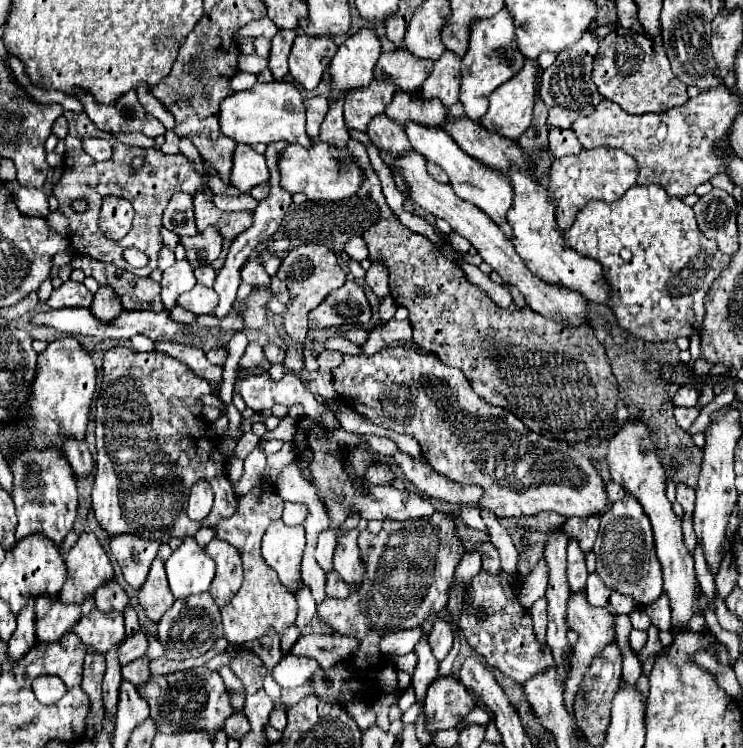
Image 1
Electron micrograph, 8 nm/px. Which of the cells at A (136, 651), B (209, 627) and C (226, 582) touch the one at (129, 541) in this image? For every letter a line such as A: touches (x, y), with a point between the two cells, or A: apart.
A: apart
B: apart
C: apart

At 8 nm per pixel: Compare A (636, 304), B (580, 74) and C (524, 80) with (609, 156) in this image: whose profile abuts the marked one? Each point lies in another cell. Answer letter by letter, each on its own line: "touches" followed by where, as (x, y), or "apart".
A: touches (597, 200)
B: apart
C: apart

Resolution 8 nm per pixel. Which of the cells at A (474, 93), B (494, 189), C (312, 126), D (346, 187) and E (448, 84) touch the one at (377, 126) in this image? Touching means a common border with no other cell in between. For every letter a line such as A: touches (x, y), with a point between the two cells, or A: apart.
A: apart
B: touches (407, 136)
C: apart
D: apart
E: apart

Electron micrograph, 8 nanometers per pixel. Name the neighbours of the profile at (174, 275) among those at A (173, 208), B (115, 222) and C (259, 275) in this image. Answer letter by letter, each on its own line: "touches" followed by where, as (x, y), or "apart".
A: apart
B: apart
C: apart

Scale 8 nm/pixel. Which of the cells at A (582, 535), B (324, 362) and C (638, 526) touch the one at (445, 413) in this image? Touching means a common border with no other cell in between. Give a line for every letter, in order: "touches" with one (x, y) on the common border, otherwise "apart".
A: touches (583, 517)
B: touches (339, 365)
C: touches (606, 510)

